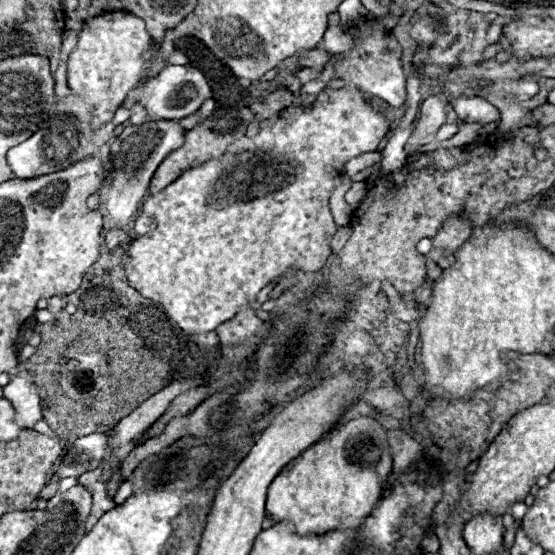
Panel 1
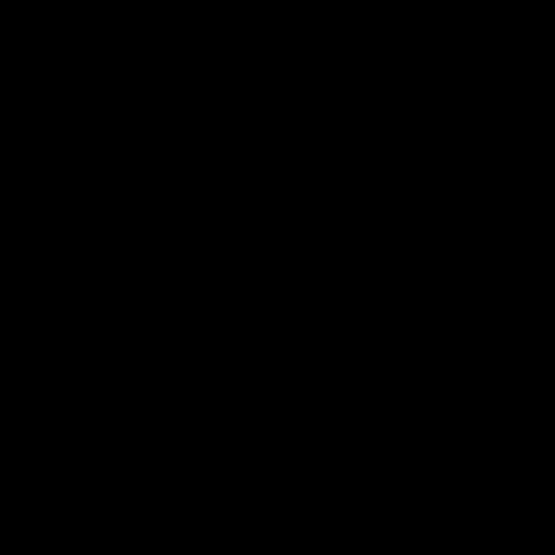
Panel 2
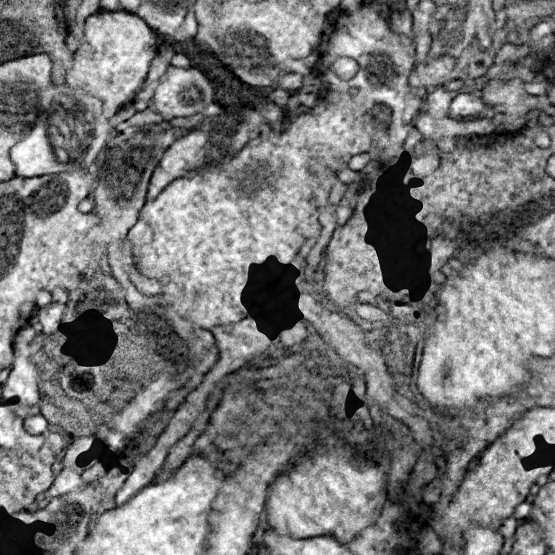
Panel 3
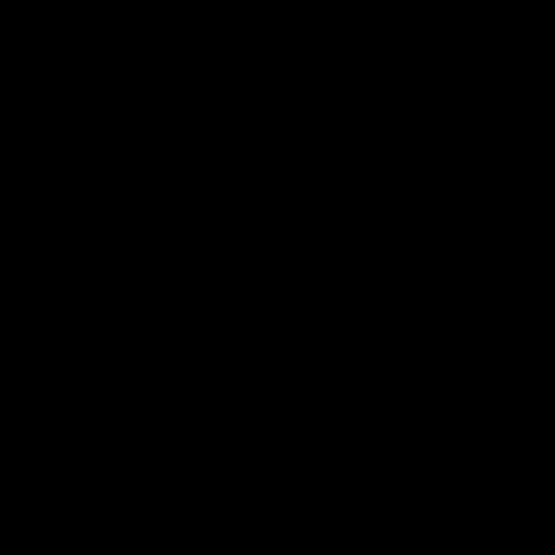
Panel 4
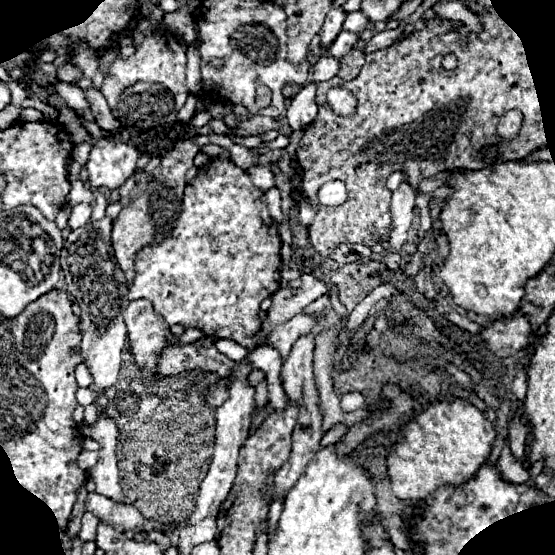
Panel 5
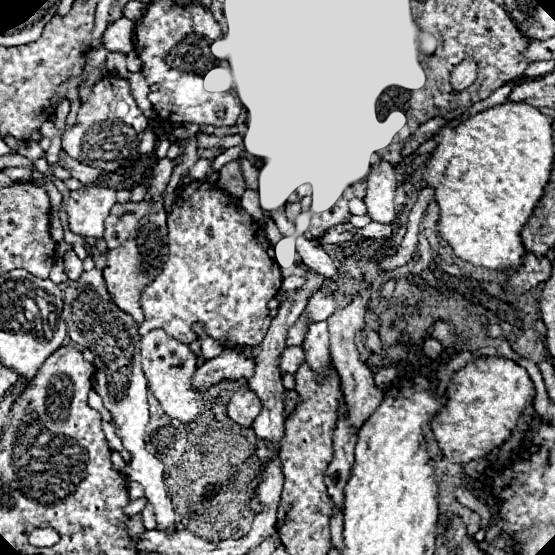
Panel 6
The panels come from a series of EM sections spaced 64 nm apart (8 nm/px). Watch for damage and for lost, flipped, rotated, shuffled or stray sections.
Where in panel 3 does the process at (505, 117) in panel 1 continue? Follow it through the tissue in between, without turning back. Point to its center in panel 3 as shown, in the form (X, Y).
(512, 96)

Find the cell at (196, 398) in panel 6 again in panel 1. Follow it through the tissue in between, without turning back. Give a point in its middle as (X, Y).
(145, 223)

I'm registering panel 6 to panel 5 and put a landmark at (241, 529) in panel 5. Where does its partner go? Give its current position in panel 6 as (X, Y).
(305, 530)

